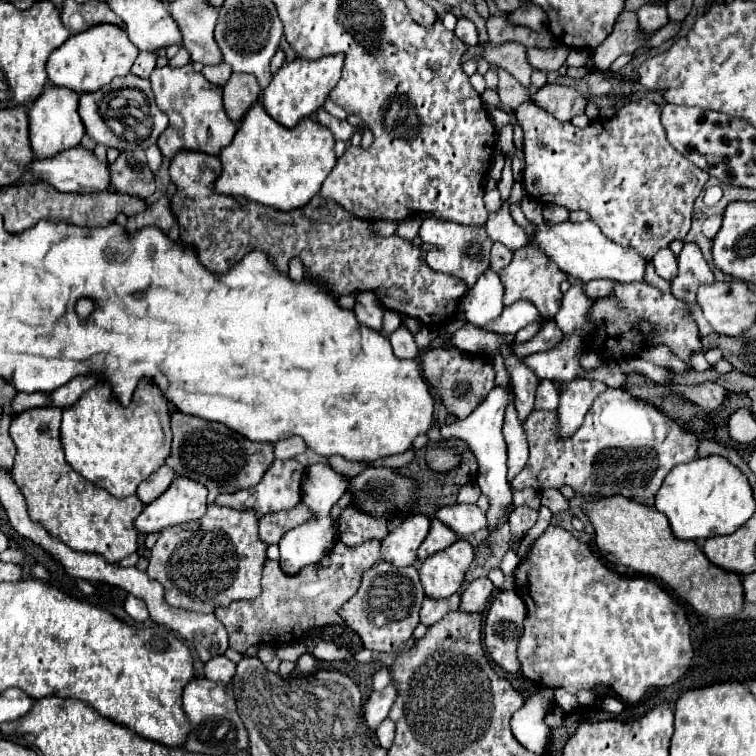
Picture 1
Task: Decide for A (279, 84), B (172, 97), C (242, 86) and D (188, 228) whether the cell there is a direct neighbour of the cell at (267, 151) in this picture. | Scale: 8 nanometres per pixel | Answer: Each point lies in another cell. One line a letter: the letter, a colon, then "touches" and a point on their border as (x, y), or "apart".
A: touches (281, 123)
B: touches (231, 141)
C: touches (247, 111)
D: touches (283, 210)

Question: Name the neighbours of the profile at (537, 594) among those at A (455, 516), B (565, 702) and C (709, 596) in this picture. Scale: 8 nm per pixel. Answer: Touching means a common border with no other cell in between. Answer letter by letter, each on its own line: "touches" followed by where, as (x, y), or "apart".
A: apart
B: touches (566, 690)
C: touches (650, 577)

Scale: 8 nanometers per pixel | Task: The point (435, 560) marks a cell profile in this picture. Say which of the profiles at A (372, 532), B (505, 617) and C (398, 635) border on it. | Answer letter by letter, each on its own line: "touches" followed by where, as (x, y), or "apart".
A: apart
B: apart
C: touches (421, 582)

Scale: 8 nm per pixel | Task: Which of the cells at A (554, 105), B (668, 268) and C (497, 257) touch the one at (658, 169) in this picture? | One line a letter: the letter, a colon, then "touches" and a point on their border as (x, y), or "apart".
A: touches (549, 111)
B: touches (658, 251)
C: apart

